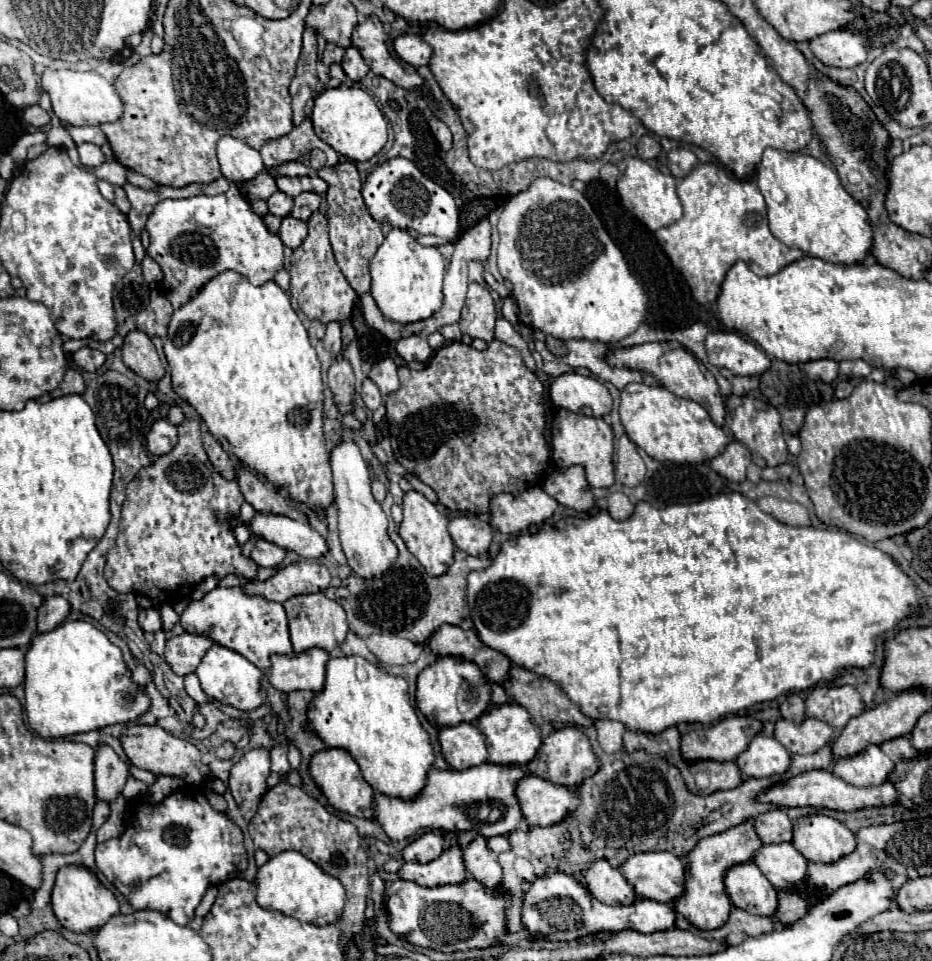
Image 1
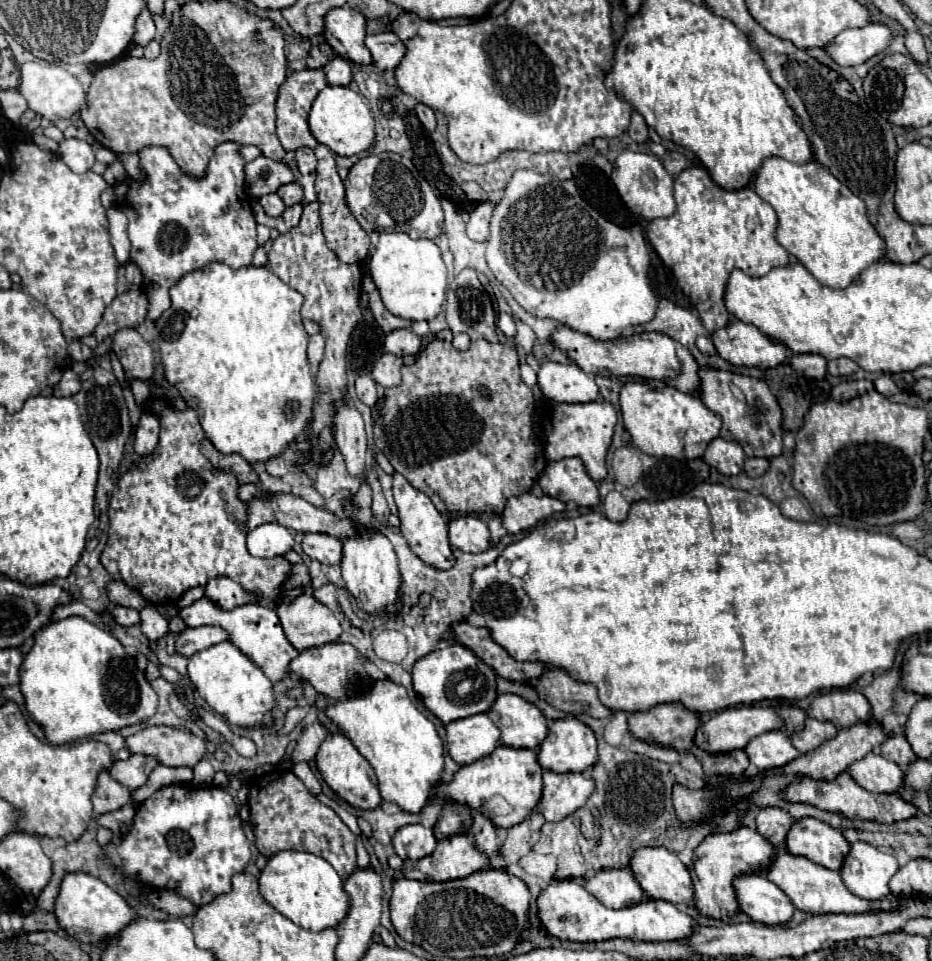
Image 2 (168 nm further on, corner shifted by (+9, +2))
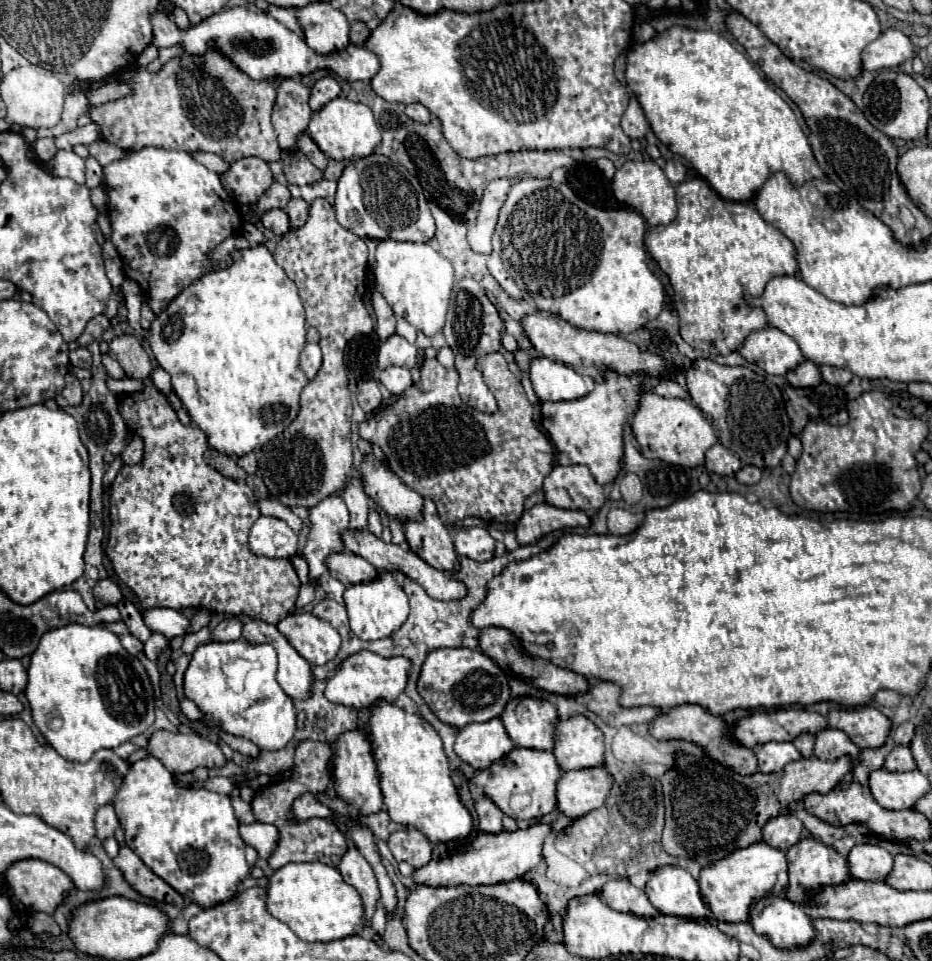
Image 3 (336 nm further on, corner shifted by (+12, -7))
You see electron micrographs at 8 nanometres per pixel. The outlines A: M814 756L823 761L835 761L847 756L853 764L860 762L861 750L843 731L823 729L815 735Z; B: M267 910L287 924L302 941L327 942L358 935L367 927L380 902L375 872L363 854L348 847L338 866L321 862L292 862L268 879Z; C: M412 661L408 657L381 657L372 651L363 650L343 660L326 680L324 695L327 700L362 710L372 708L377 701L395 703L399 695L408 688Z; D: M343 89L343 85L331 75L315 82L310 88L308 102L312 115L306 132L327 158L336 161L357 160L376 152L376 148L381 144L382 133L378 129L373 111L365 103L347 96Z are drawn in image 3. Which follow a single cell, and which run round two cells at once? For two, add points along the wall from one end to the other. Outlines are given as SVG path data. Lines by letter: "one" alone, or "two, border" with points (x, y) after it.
A: one
B: two, border (338, 866), (337, 869), (342, 878), (358, 892), (363, 905), (363, 913), (368, 923)
C: one
D: two, border (343, 93), (339, 93), (319, 110), (312, 113)

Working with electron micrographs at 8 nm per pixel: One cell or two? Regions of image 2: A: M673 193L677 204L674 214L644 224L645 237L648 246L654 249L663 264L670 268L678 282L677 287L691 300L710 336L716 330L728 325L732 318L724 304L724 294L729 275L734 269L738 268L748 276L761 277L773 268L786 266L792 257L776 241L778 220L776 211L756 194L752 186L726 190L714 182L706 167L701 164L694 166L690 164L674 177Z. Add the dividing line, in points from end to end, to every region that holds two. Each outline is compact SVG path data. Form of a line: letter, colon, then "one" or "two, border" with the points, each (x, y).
A: one

